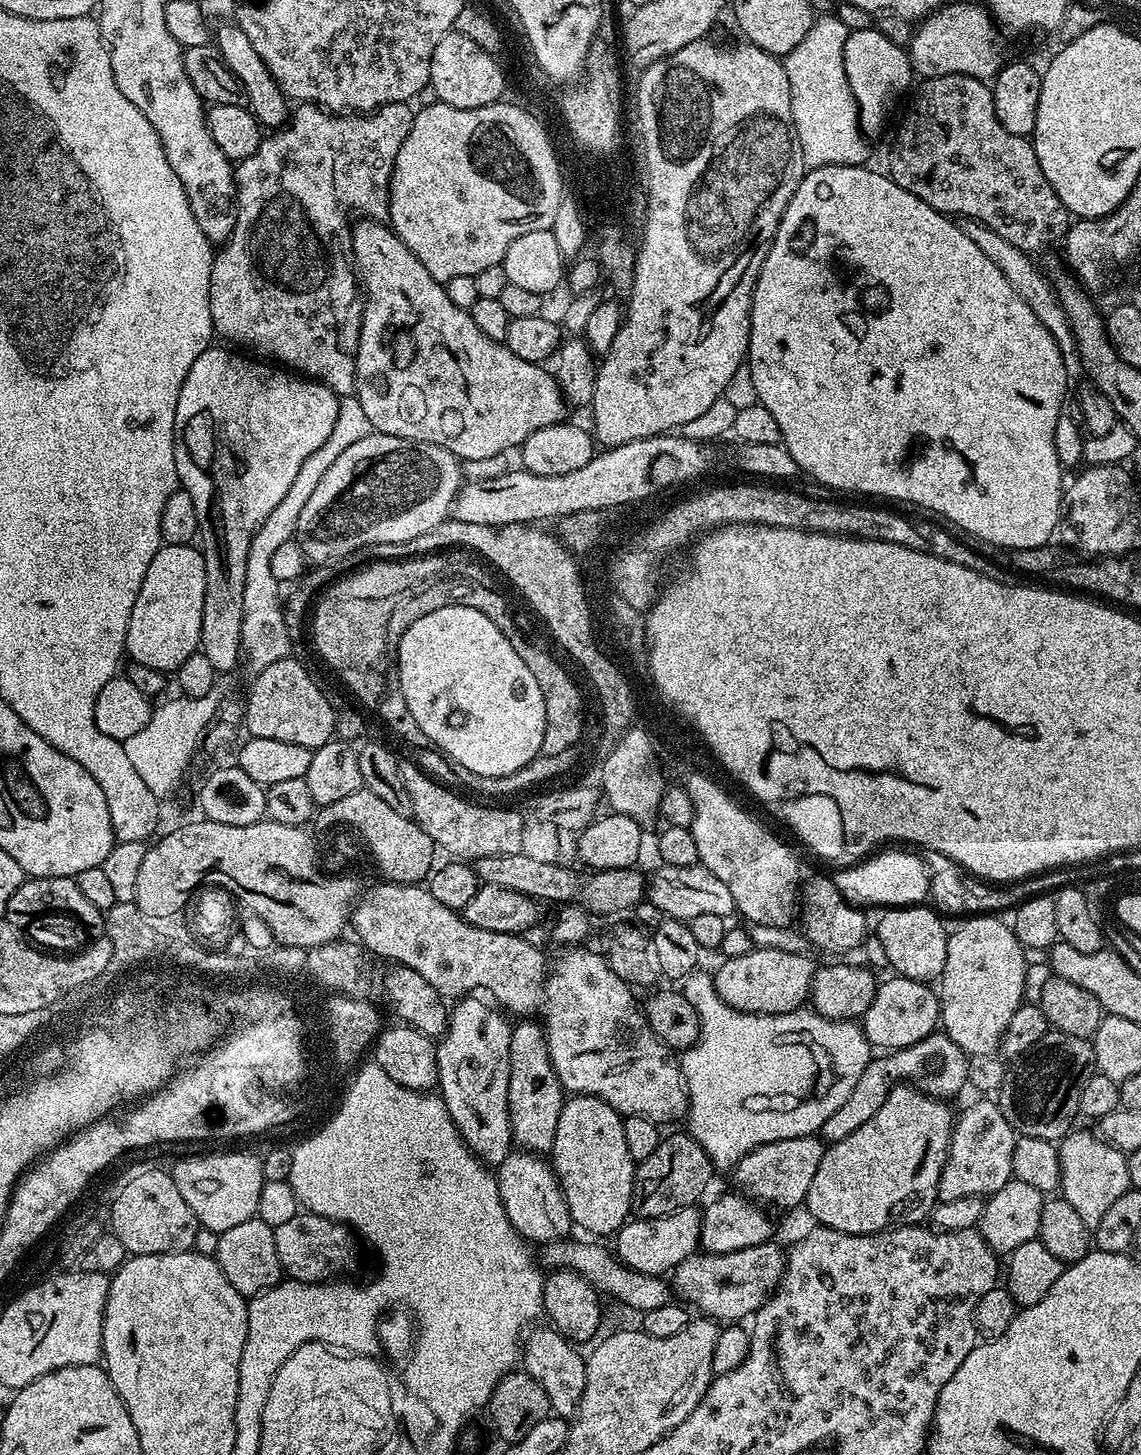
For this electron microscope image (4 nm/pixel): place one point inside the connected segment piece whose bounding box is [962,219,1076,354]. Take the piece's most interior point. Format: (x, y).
(1039, 293)

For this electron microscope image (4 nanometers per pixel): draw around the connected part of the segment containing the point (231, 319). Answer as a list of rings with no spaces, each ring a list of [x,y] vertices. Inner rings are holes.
[[[411,103],[387,104],[367,114],[333,114],[318,104],[295,105],[290,119],[283,128],[265,135],[258,150],[250,158],[235,165],[236,173],[236,221],[230,238],[212,257],[210,270],[210,318],[217,337],[225,336],[227,343],[239,346],[252,354],[259,354],[280,366],[287,366],[309,380],[325,384],[331,392],[343,398],[351,396],[356,390],[356,343],[360,337],[360,313],[358,307],[358,276],[354,271],[352,258],[352,224],[348,220],[348,211],[357,208],[360,214],[373,220],[383,221],[388,214],[390,198],[390,178],[394,170],[394,158],[410,134],[414,108]]]

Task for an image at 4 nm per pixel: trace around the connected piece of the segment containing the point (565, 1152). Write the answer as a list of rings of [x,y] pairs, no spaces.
[[[573,1095],[565,1099],[562,1114],[558,1114],[558,1131],[554,1134],[554,1146],[550,1153],[552,1170],[560,1183],[566,1206],[572,1215],[573,1225],[593,1232],[593,1237],[611,1237],[629,1219],[632,1212],[632,1191],[636,1181],[637,1161],[633,1160],[630,1150],[626,1150],[626,1130],[624,1117],[602,1098],[597,1096]]]

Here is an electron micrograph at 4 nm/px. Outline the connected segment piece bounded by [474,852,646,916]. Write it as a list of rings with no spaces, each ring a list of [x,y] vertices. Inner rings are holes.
[[[519,852],[518,854],[494,854],[490,858],[475,861],[476,877],[481,884],[502,886],[506,890],[524,892],[537,902],[553,900],[556,906],[579,906],[589,913],[601,912],[608,916],[611,912],[632,910],[646,896],[645,873],[630,868],[601,868],[585,874],[567,868],[564,862],[538,862]]]

